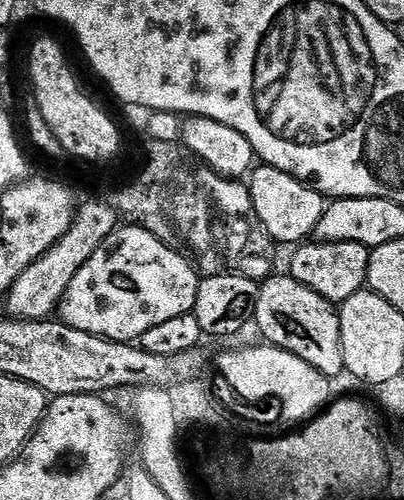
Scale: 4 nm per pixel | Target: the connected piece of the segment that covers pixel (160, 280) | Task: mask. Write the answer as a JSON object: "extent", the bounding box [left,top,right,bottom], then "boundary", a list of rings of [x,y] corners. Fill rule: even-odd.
{"extent":[60,224,200,343],"boundary":[[[123,224],[108,235],[103,245],[94,252],[92,259],[88,259],[88,263],[84,263],[80,271],[76,271],[76,279],[72,279],[68,291],[63,295],[60,309],[61,312],[66,312],[66,324],[80,331],[106,337],[110,341],[134,343],[144,335],[144,331],[165,323],[167,319],[193,313],[199,282],[200,274],[189,257],[170,249],[147,229]]]}

